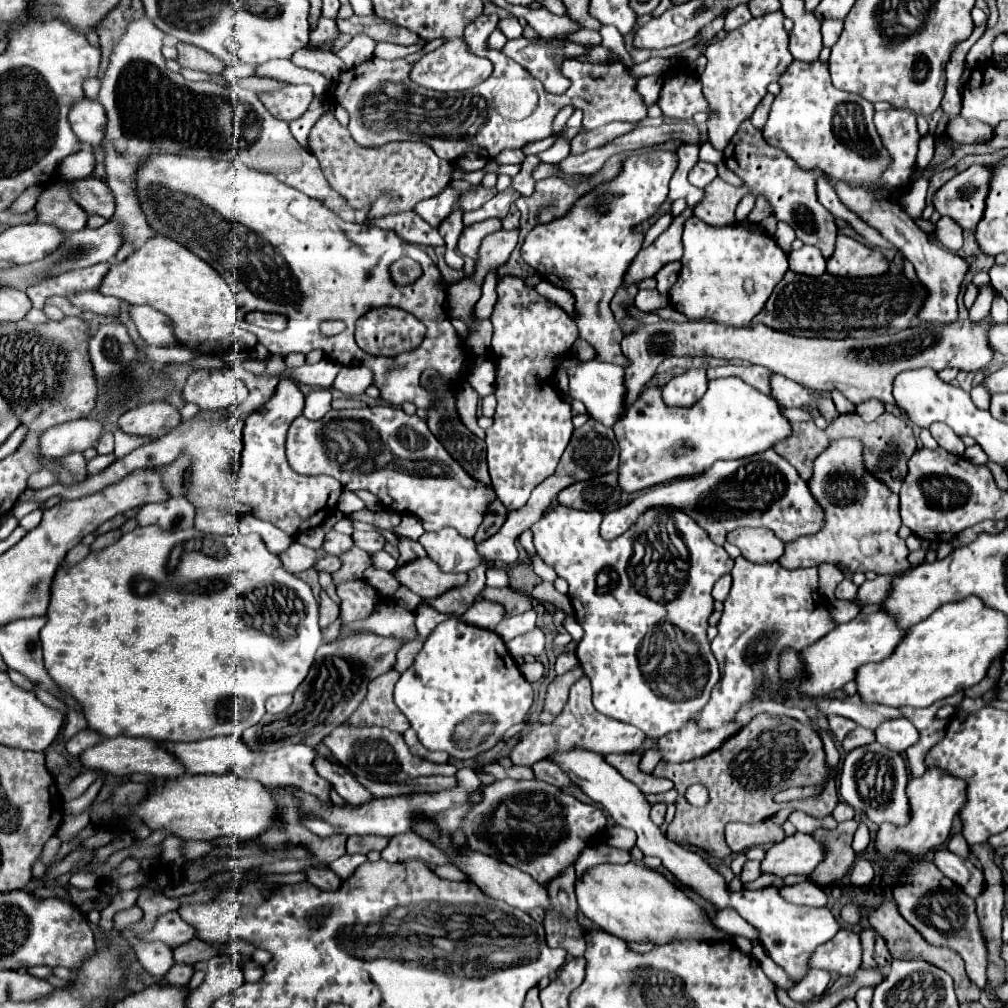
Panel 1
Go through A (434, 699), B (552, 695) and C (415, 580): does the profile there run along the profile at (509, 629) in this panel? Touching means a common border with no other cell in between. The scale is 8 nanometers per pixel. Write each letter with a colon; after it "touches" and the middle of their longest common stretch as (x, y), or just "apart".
A: touches (499, 636)
B: apart
C: apart

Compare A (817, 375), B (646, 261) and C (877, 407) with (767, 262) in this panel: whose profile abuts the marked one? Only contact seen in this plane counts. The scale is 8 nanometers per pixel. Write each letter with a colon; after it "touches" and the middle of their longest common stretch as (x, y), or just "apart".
A: touches (720, 323)
B: touches (681, 237)
C: apart

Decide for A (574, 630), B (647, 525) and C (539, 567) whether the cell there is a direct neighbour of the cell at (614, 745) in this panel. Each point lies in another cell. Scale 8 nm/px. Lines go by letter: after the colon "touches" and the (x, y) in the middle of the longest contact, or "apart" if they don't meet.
A: apart
B: touches (610, 716)
C: apart

